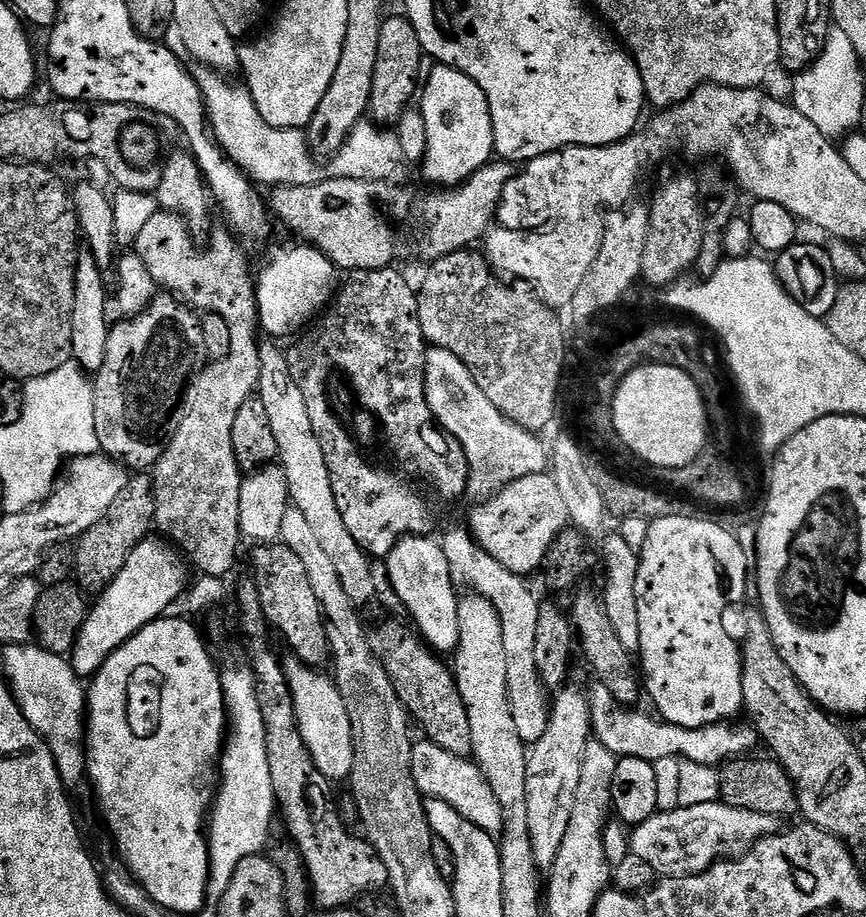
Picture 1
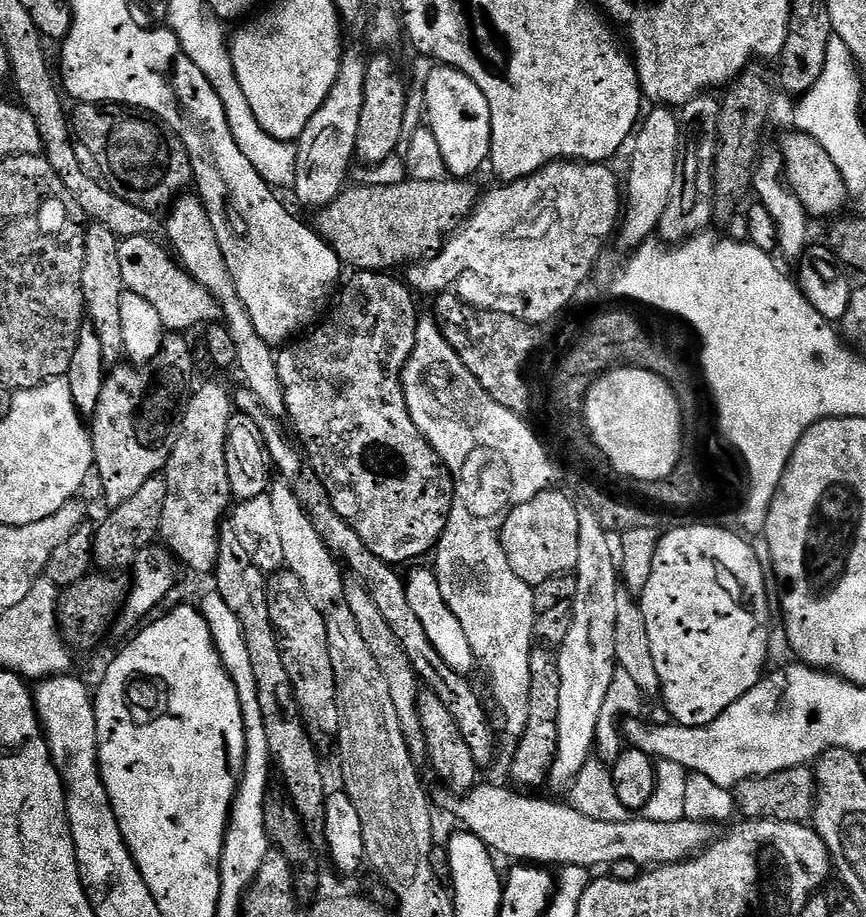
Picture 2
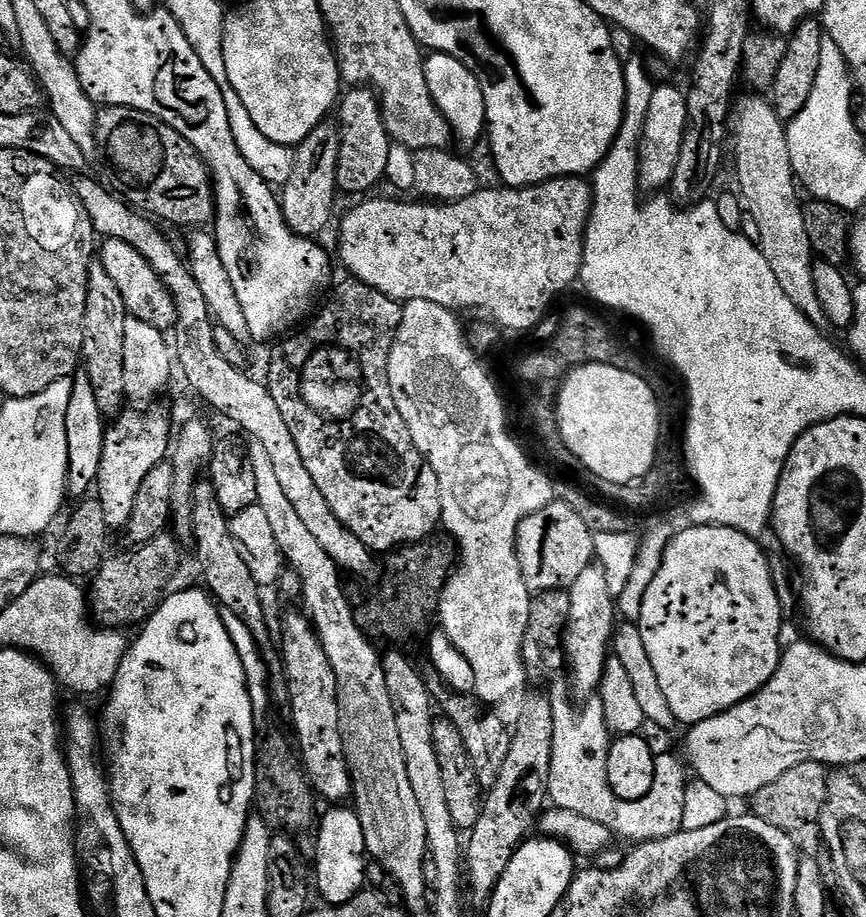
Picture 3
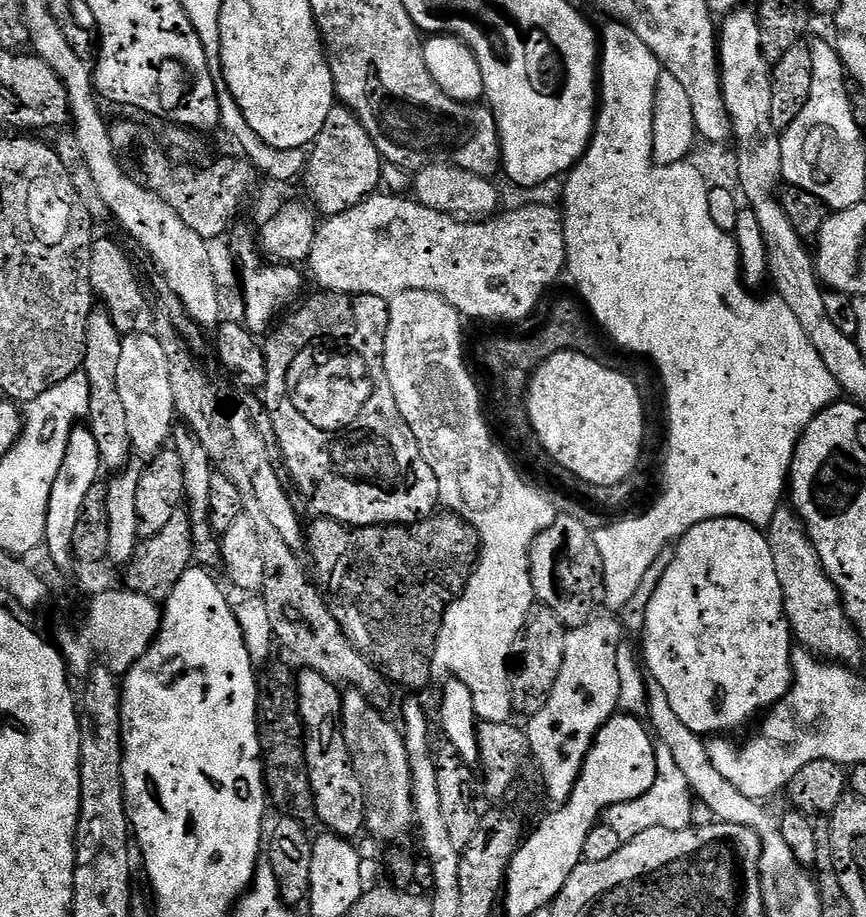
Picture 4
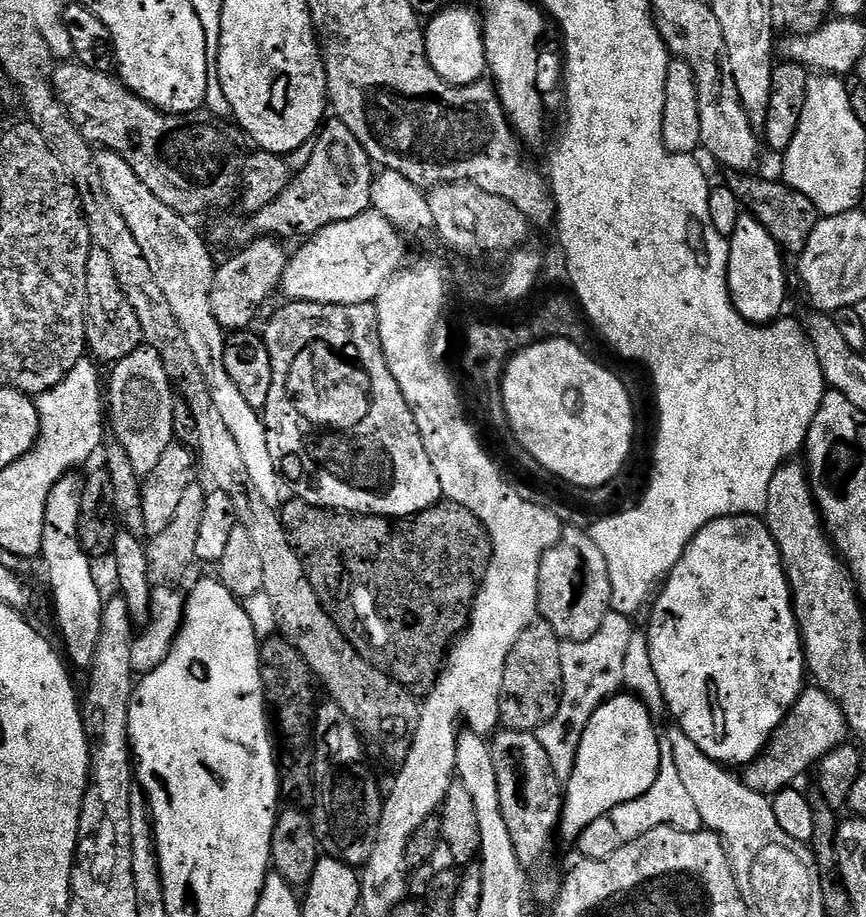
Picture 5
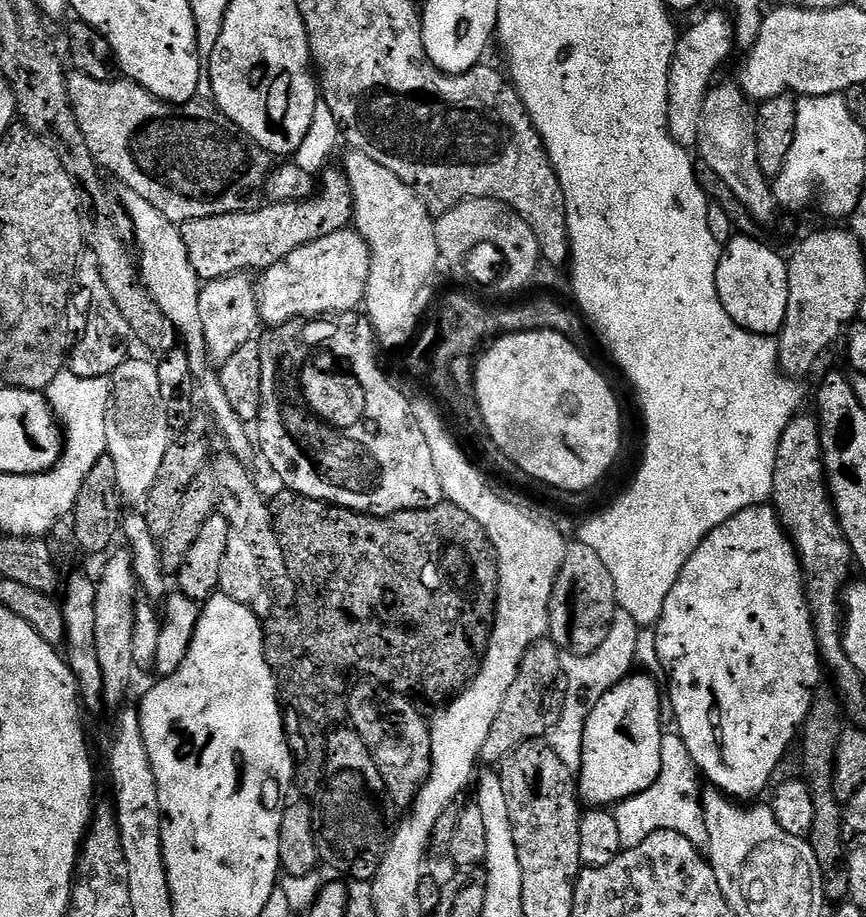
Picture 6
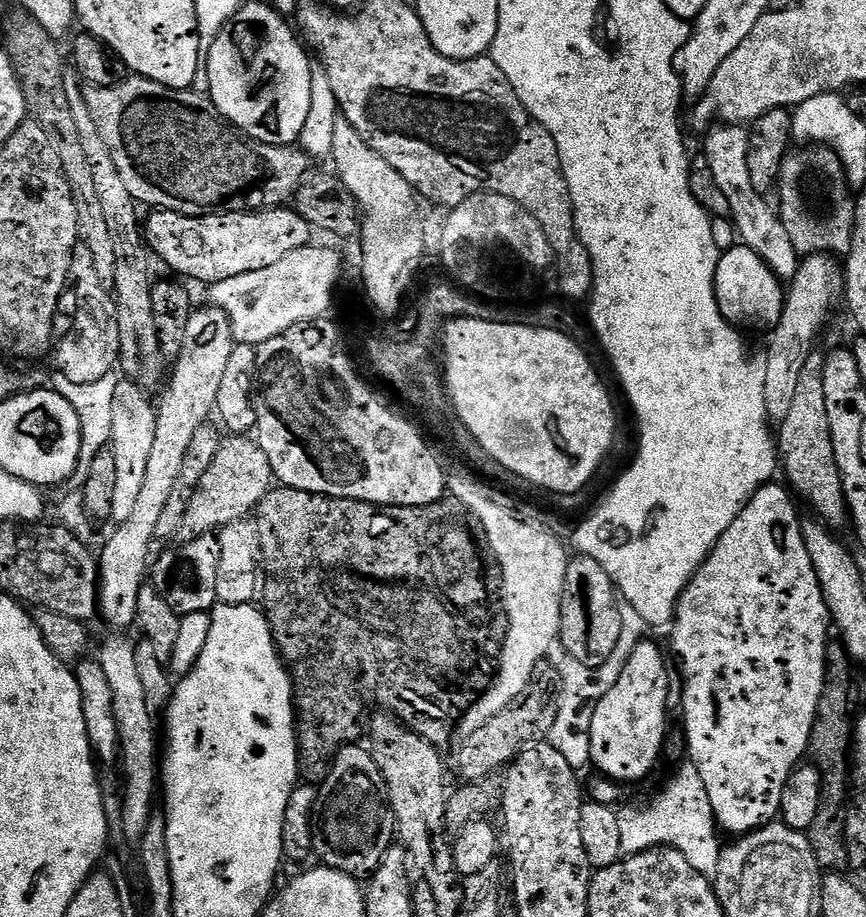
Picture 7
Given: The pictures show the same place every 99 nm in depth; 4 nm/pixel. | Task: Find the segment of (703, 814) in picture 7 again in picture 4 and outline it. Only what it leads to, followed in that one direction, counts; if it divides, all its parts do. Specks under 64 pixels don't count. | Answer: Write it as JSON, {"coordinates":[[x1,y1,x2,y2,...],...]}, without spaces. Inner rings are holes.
{"coordinates":[[661,747,656,761,656,781,646,794,625,804,616,804,604,813,602,820,610,826,610,830,618,833,624,841,642,834,642,830,665,828,666,830,682,830,691,825,691,810,694,805,692,787,686,782,686,774,678,770,678,762,674,762,674,754]]}

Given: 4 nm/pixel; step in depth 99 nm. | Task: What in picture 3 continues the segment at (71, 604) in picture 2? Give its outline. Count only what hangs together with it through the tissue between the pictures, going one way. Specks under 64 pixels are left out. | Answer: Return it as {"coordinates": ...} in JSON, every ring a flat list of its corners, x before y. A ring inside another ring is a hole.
{"coordinates":[[165,530,150,542,129,547,129,552,109,555,91,581,91,615,104,626,124,626,120,624,128,624,144,616,147,608,160,602,165,595,167,582,182,559,180,548,181,541,171,531]]}

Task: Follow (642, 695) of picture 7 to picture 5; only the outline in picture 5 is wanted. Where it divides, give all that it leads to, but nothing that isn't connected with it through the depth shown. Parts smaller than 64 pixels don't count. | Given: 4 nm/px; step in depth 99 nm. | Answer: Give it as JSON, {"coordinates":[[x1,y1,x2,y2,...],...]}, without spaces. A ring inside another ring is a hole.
{"coordinates":[[617,694,609,697,604,704,598,706,589,724,582,734,581,745,578,746,577,758,573,772,564,788,564,810,560,813,561,837,572,842,579,841,582,830,594,822,594,818,609,815,615,808,622,808,632,800,645,796,660,777,660,750,662,740,656,737,657,721,646,710,646,706,637,696]]}

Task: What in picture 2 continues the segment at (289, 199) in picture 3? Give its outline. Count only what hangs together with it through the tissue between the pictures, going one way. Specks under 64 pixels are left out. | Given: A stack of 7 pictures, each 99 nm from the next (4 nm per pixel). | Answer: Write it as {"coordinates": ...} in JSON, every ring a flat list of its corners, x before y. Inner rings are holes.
{"coordinates":[[358,49,343,53,338,66,338,78,326,94,326,102,318,106,314,118,306,122,296,145,296,169,291,191,296,192,296,200,311,210,325,208,334,198,340,196,350,180,350,173,356,160,358,142,358,121,362,118,362,98,366,86,366,66,368,60]]}

